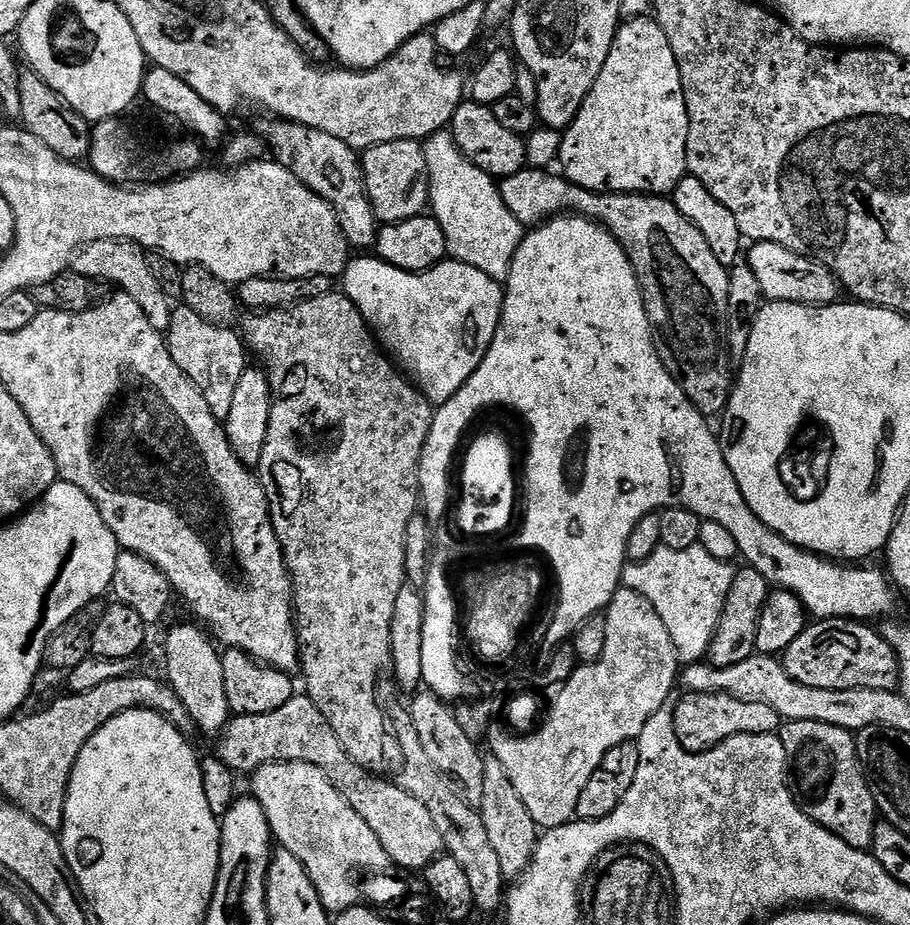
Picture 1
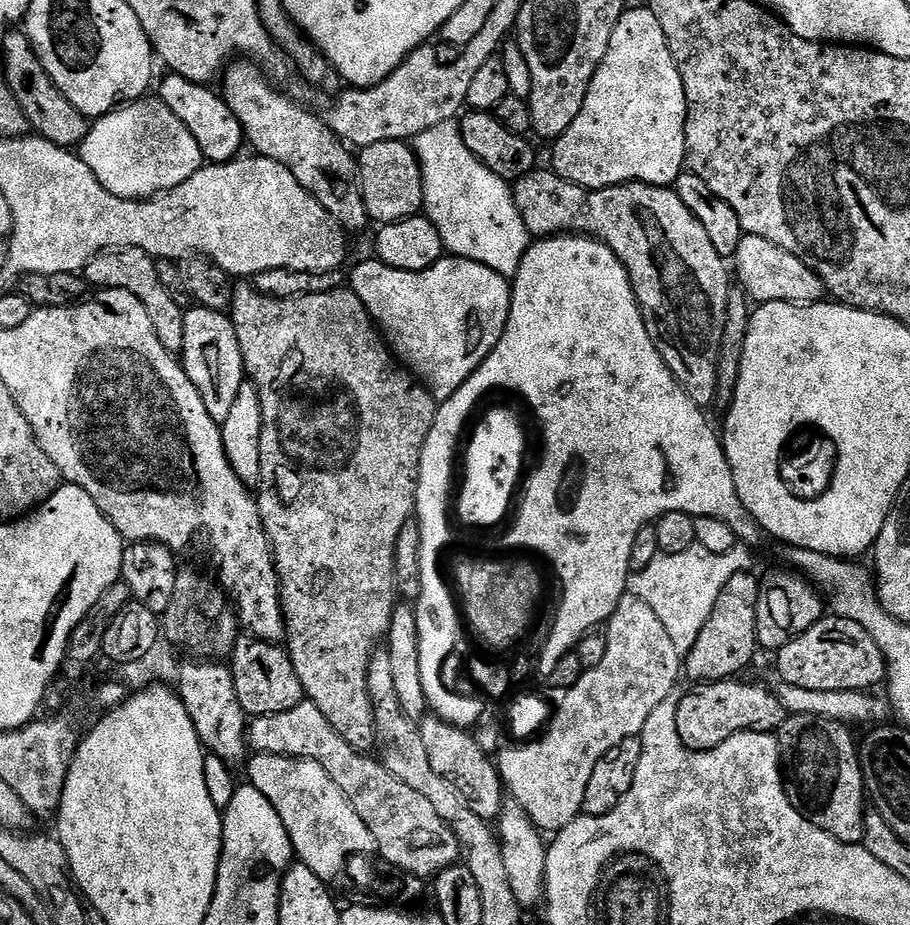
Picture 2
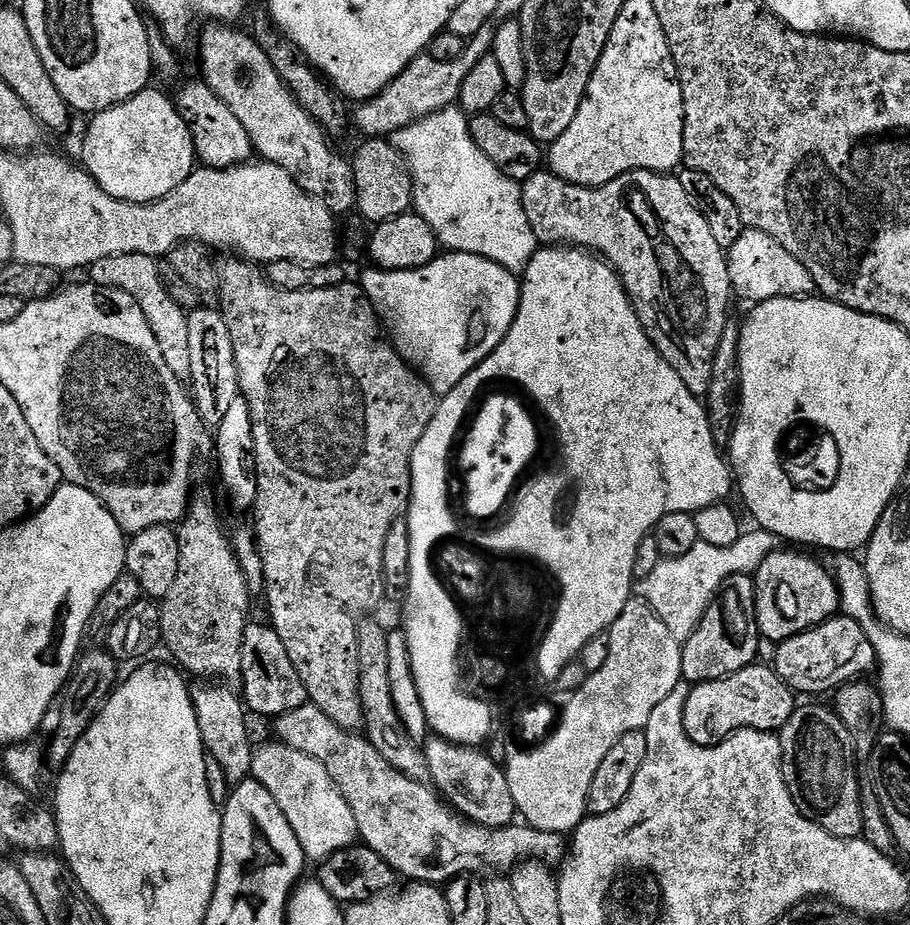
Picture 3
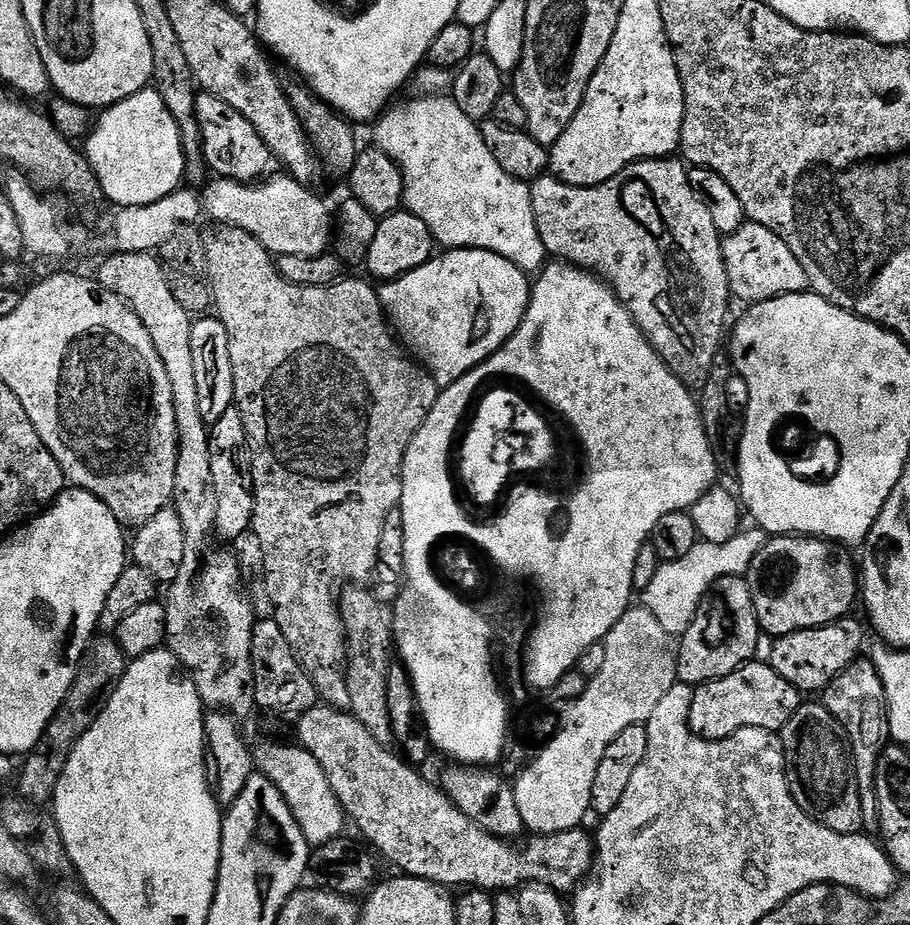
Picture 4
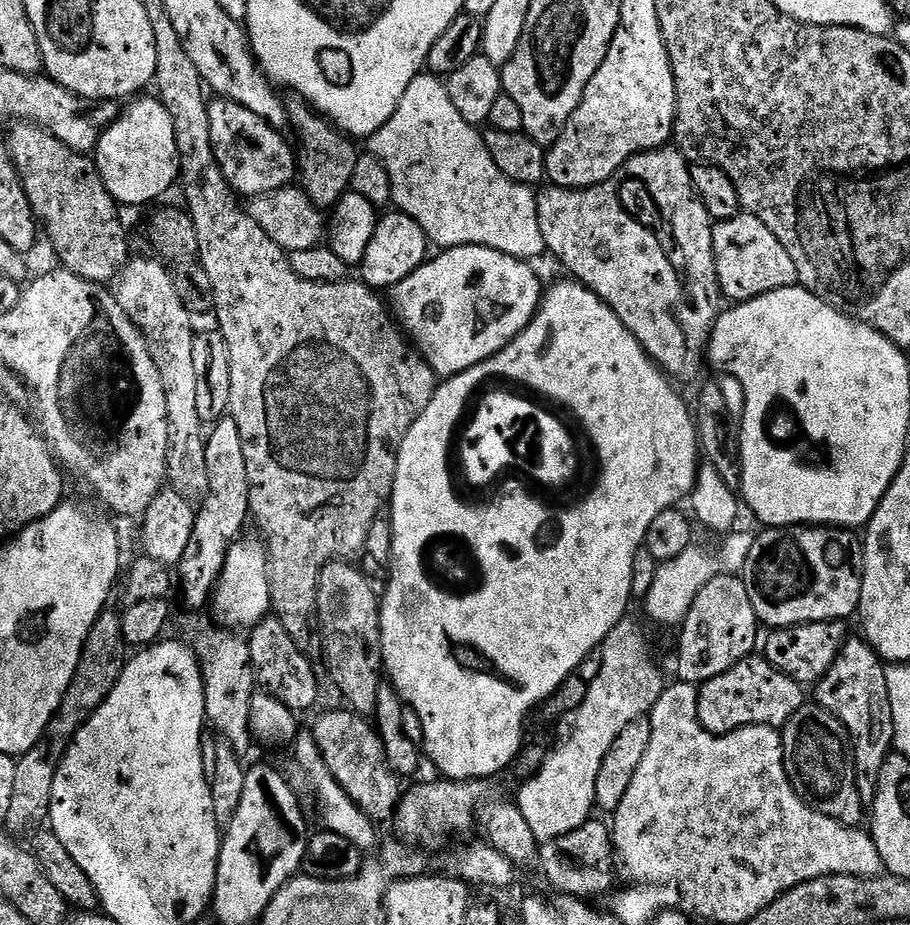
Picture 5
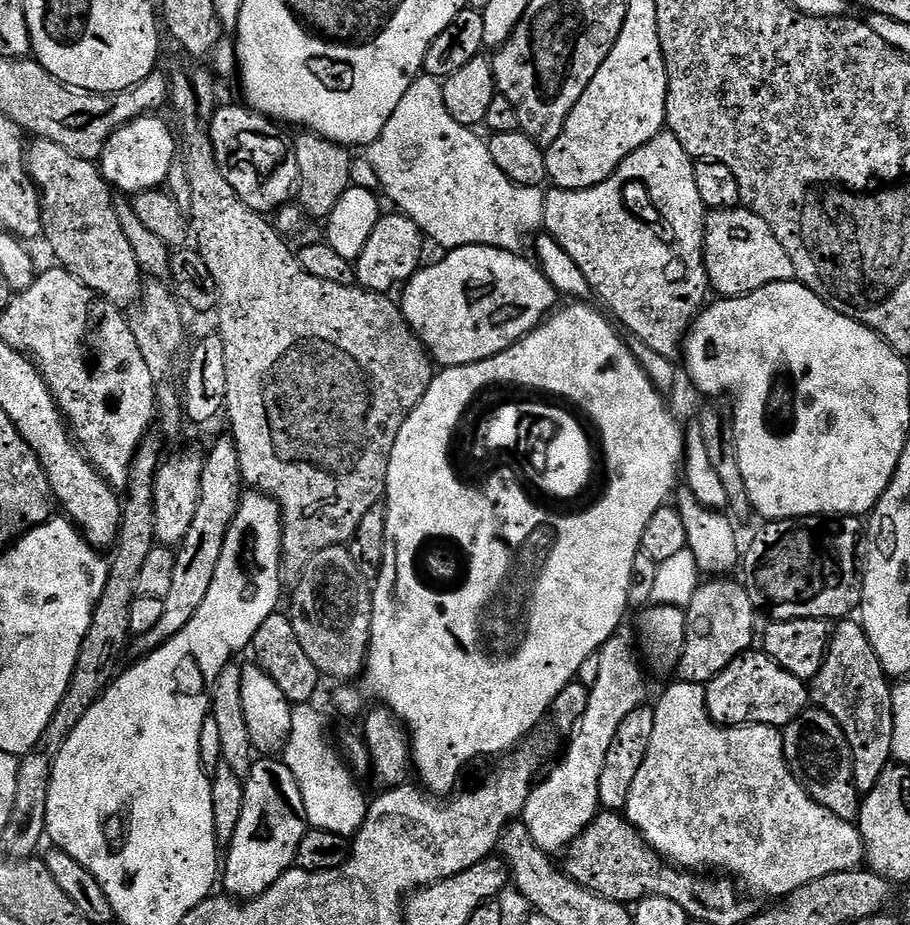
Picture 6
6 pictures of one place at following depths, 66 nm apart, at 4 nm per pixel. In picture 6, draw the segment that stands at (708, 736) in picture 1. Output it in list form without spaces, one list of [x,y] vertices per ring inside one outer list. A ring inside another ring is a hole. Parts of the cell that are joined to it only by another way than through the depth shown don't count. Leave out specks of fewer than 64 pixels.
[[[752,650],[739,656],[722,674],[709,680],[704,693],[710,718],[715,724],[747,726],[768,724],[783,730],[794,718],[804,711],[810,700],[805,681],[794,678],[778,662],[774,662],[762,650]]]

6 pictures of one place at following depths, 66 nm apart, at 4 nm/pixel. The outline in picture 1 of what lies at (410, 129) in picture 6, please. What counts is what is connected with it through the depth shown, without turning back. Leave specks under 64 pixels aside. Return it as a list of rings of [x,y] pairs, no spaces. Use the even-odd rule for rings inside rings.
[[[451,131],[436,132],[422,145],[428,167],[430,215],[446,234],[448,256],[466,262],[466,266],[475,266],[482,274],[490,274],[490,278],[507,281],[526,228],[502,202],[499,183],[464,157]]]

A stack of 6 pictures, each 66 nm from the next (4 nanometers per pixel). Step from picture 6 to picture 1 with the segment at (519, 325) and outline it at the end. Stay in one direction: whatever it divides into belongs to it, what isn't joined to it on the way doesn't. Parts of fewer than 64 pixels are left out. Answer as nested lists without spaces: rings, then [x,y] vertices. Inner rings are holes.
[[[360,254],[349,259],[344,267],[342,291],[358,306],[362,318],[378,337],[383,351],[411,379],[420,393],[434,406],[450,402],[452,395],[478,370],[482,358],[494,342],[494,334],[504,313],[504,290],[501,281],[482,274],[466,262],[445,258],[429,272],[407,272],[390,266],[372,254]]]

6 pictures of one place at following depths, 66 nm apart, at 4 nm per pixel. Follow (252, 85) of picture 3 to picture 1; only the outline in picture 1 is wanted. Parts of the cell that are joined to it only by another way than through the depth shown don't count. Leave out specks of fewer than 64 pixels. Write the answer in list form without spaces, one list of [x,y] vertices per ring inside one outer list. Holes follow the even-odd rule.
[[[264,118],[258,129],[267,151],[277,164],[281,164],[298,182],[305,184],[318,198],[322,198],[334,210],[349,245],[356,250],[368,250],[375,245],[378,221],[364,188],[363,166],[357,149],[346,146],[322,130],[308,128],[304,124],[293,124],[290,120]]]

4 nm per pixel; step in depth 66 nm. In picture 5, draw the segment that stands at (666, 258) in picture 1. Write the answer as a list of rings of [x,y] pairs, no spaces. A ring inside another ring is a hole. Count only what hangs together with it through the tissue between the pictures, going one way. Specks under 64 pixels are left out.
[[[665,146],[639,152],[610,179],[593,188],[573,190],[548,186],[544,193],[537,195],[536,205],[545,249],[564,263],[568,274],[612,307],[626,330],[638,338],[645,352],[673,381],[698,379],[700,371],[706,368],[708,339],[722,311],[722,295],[715,270],[714,221],[692,185],[690,161],[679,148]],[[620,204],[628,210],[644,210],[644,224],[638,226],[638,222],[628,220],[620,212]],[[658,242],[672,252],[672,264],[680,264],[680,272],[672,273]]]

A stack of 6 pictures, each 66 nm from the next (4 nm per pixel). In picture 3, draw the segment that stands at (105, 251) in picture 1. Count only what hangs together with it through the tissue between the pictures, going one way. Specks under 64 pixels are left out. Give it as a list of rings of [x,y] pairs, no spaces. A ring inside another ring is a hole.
[[[118,254],[94,262],[90,269],[90,275],[92,275],[90,276],[91,283],[103,288],[122,290],[126,294],[130,294],[130,298],[134,298],[134,302],[138,302],[138,306],[142,306],[142,314],[146,314],[146,322],[150,322],[150,330],[154,330],[154,338],[158,338],[158,347],[162,350],[162,358],[166,358],[166,366],[170,366],[171,372],[180,381],[191,381],[188,312],[182,306],[178,306],[178,302],[174,302],[174,298],[170,298],[170,294],[160,277],[160,264],[153,257],[146,254]]]

